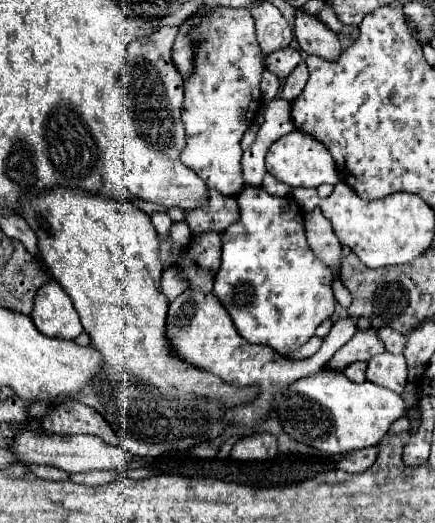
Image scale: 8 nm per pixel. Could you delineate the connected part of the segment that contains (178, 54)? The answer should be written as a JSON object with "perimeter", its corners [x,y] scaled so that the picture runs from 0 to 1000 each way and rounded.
{"perimeter":[[[421,46],[411,65],[407,65],[407,76],[402,76],[402,88],[398,88],[398,119],[407,126],[407,134],[425,145],[439,141],[439,126],[444,126],[444,96],[439,96],[439,76],[430,73],[430,61],[439,57],[434,46]]]}

